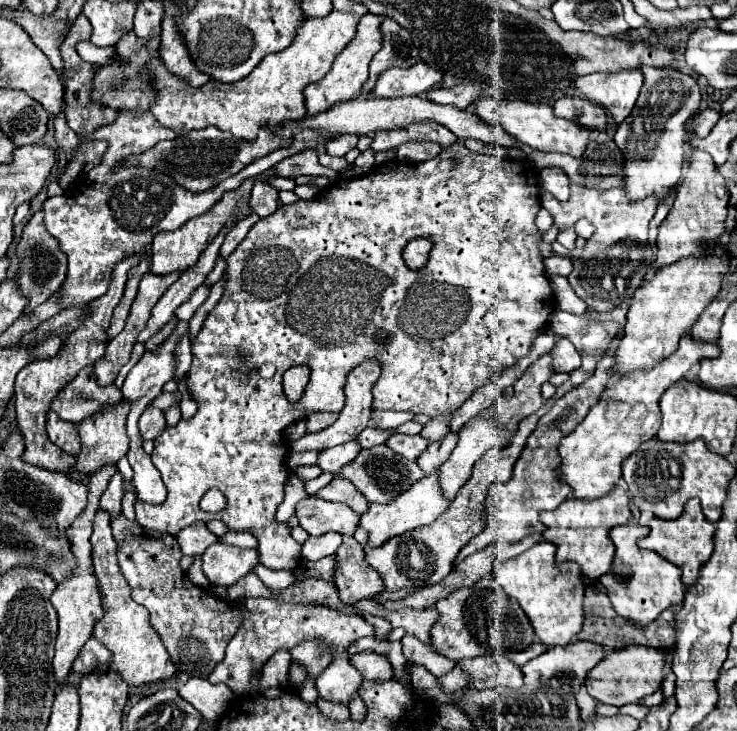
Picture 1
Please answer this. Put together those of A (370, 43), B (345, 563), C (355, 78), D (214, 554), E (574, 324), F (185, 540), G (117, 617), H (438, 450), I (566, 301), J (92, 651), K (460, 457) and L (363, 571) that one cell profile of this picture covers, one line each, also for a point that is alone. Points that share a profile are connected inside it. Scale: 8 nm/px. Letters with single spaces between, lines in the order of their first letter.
A C
B L
D
E
F
G
H
I
J
K

